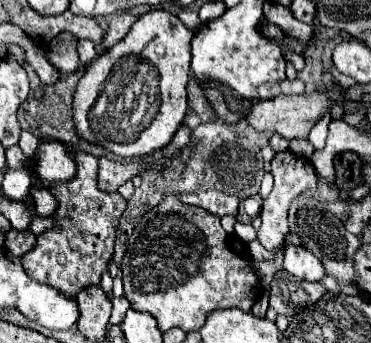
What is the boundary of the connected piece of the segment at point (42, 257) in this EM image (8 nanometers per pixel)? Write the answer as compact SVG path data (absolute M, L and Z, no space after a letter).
M76 150L78 172L74 180L54 186L50 192L58 200L58 210L54 214L58 226L42 232L36 246L22 256L28 276L50 286L58 286L62 294L78 294L90 284L100 284L102 272L114 252L116 226L126 208L126 200L120 194L106 194L96 186L98 160L84 150Z

